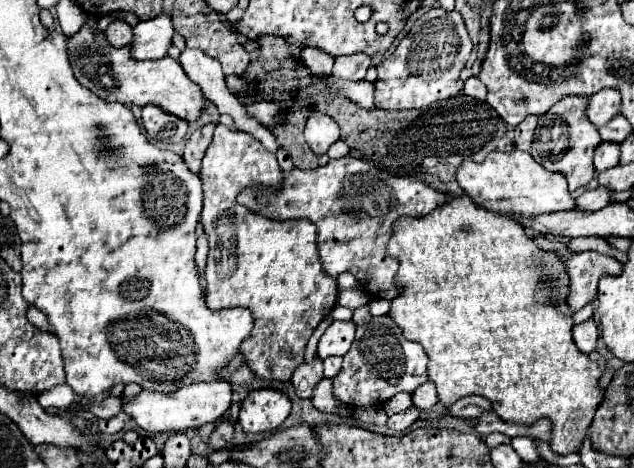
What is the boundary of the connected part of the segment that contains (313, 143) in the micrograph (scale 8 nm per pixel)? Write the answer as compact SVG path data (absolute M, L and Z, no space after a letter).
M311 110L305 124L305 140L311 146L311 150L321 156L329 150L333 142L339 140L339 126L331 116Z

